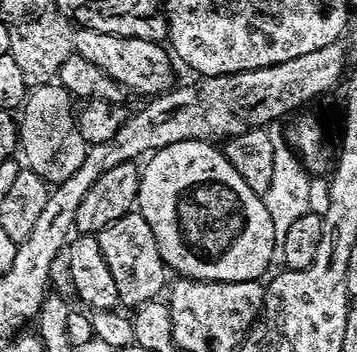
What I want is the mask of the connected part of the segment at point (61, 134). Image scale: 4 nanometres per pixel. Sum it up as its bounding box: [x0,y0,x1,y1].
[19,82,87,185]

